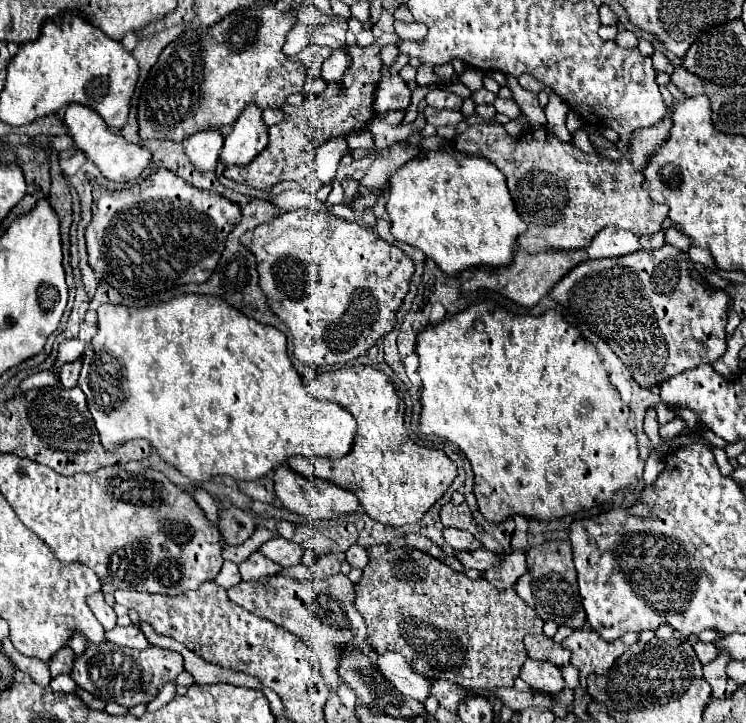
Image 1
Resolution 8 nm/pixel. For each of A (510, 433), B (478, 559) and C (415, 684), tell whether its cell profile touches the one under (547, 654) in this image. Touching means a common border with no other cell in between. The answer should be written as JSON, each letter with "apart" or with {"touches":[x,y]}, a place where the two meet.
{"A":"apart","B":"apart","C":"apart"}

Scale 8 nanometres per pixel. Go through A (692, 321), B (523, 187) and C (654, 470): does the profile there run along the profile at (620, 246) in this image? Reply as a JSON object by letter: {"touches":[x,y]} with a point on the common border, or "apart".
{"A":{"touches":[614,256]},"B":{"touches":[616,227]},"C":"apart"}

